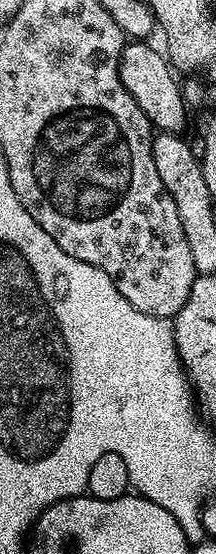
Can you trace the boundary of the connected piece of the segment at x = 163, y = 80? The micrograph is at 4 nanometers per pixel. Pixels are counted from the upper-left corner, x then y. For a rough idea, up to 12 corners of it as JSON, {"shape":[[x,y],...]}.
{"shape":[[132,41],[120,80],[160,133],[185,129],[189,108],[163,50]]}

